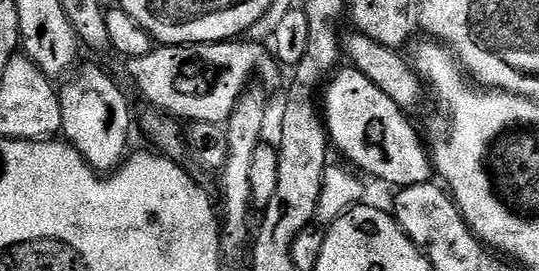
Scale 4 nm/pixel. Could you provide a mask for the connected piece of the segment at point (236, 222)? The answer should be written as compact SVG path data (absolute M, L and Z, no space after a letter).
M249 87L240 96L239 102L232 111L228 123L224 129L227 134L228 158L224 169L221 169L222 196L224 198L224 220L222 219L222 231L220 234L220 246L225 253L236 252L239 248L247 249L250 244L250 232L248 236L248 215L254 212L252 206L252 187L250 186L250 167L254 150L262 142L262 132L266 124L266 112L268 102L265 92Z

